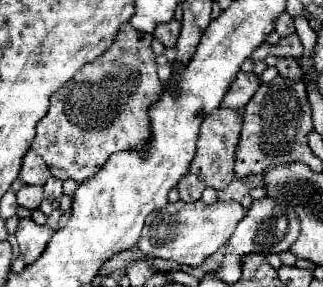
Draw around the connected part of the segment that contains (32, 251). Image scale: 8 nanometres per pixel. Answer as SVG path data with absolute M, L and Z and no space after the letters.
M20 219L18 221L16 239L18 239L18 245L20 245L20 253L26 259L26 265L34 263L38 259L38 255L48 245L52 233L54 231L48 225L38 225L32 219Z

